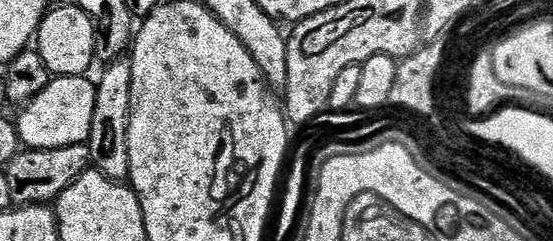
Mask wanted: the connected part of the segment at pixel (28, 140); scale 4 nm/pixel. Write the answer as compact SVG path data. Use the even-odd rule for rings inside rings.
M55 77L28 105L17 111L16 125L23 147L32 150L68 148L89 143L92 132L92 112L96 112L97 85L89 77Z

